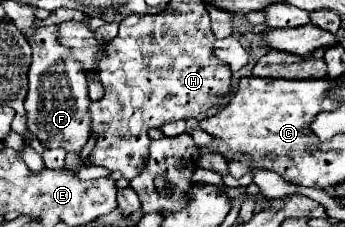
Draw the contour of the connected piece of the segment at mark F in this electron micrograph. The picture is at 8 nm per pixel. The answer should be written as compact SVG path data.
M55 26L37 28L29 38L33 48L33 62L29 68L29 94L25 98L29 130L47 148L63 148L67 154L79 154L91 136L87 76L79 62L71 58L71 52L57 44Z

